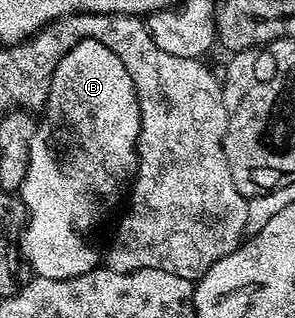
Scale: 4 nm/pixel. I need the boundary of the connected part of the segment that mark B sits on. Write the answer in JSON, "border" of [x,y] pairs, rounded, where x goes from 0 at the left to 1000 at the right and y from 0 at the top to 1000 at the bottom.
{"border":[[[308,116],[285,119],[214,173],[169,239],[169,283],[102,453],[95,550],[81,550],[68,597],[92,689],[61,752],[61,780],[85,830],[92,821],[125,868],[210,877],[336,843],[339,796],[319,786],[292,742],[329,714],[332,695],[356,689],[400,616],[410,607],[417,616],[420,585],[451,572],[468,541],[471,425],[475,324],[434,211],[420,211],[407,173],[366,160],[353,135]]]}

